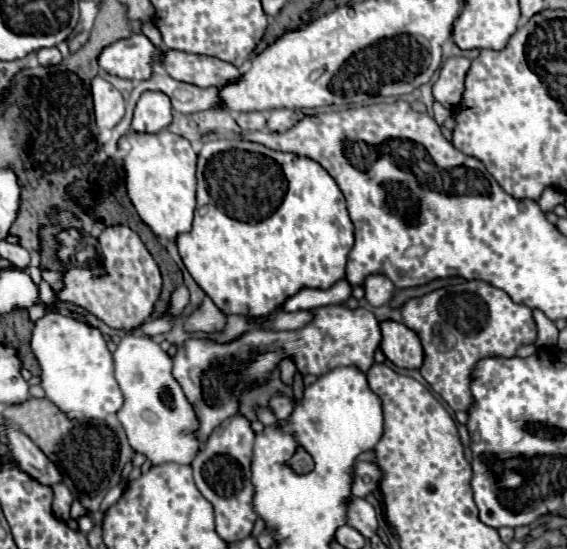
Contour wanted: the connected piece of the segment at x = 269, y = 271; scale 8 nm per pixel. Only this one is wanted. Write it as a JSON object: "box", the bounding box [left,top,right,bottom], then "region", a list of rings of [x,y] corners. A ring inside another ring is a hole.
{"box":[176,138,354,316],"region":[[[216,138],[216,140],[204,142],[204,146],[200,150],[200,164],[196,170],[196,180],[198,180],[198,204],[194,210],[194,224],[192,224],[190,232],[176,236],[176,244],[178,244],[180,258],[186,266],[186,270],[190,272],[190,276],[196,280],[196,284],[212,298],[212,302],[222,312],[238,314],[238,316],[268,316],[268,312],[274,312],[276,308],[280,308],[280,304],[284,304],[284,300],[288,296],[292,296],[292,292],[298,292],[300,288],[330,288],[332,284],[336,284],[338,280],[344,278],[346,258],[354,244],[354,226],[348,216],[346,200],[344,200],[338,184],[314,160],[308,160],[308,158],[302,158],[296,154],[288,154],[288,152],[276,152],[262,144],[246,142],[240,138]]]}

